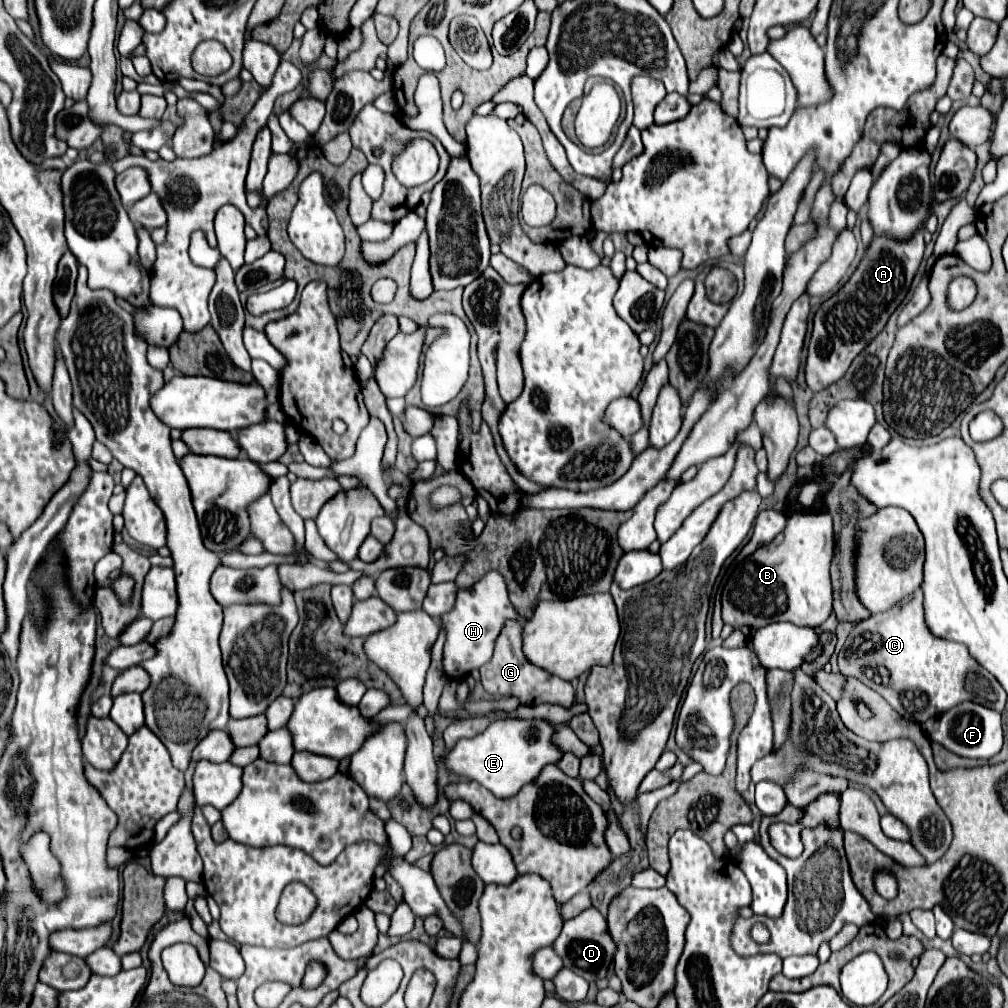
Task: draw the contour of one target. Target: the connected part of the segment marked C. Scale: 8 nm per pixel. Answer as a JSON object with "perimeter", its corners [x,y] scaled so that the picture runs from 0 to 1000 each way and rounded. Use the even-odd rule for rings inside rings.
{"perimeter":[[[909,585],[905,595],[897,595],[889,603],[883,603],[883,607],[865,609],[861,615],[851,617],[847,621],[847,625],[843,627],[837,643],[831,649],[831,661],[837,671],[845,671],[845,673],[853,675],[855,679],[863,681],[891,708],[903,710],[907,716],[919,716],[921,712],[927,712],[929,708],[938,706],[940,702],[956,696],[956,694],[976,698],[990,706],[994,706],[998,700],[998,687],[992,681],[992,677],[962,651],[962,647],[956,639],[931,633],[921,625],[921,621],[917,619],[915,585]]]}

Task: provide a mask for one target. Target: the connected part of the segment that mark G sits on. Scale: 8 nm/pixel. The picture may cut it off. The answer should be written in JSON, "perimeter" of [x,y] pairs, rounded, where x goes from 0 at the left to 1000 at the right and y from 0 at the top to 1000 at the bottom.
{"perimeter":[[[502,615],[490,641],[490,651],[476,663],[478,681],[488,690],[514,690],[518,698],[556,698],[567,700],[569,696],[569,683],[565,677],[546,669],[544,665],[528,659],[518,647],[518,631],[520,631],[520,617],[518,615]]]}

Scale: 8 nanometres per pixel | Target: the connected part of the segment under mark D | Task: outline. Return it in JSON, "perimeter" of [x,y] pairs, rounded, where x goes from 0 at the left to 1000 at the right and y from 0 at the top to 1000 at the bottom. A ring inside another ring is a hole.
{"perimeter":[[[583,901],[575,909],[560,913],[560,921],[550,935],[550,942],[558,948],[560,958],[571,964],[573,968],[579,968],[581,974],[599,974],[603,970],[613,938],[605,929],[601,911],[591,901]]]}

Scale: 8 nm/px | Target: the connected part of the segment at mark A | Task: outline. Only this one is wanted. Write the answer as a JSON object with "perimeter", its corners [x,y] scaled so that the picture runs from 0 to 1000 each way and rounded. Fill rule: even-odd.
{"perimeter":[[[867,234],[851,268],[843,280],[823,298],[819,298],[808,313],[808,327],[800,355],[800,381],[806,389],[813,389],[829,381],[841,369],[845,357],[867,337],[879,323],[883,312],[895,302],[917,254],[917,234],[909,234],[901,242],[885,242]]]}

